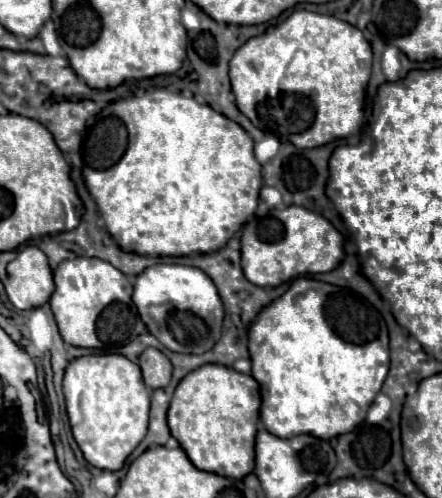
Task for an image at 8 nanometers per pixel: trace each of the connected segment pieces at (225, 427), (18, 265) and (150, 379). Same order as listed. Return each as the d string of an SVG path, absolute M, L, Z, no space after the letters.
M205 364L189 372L175 388L167 422L171 436L177 438L199 470L241 480L255 468L259 408L261 394L253 376L221 364Z
M37 246L19 250L17 258L7 264L7 279L3 284L9 302L17 310L43 306L55 290L47 256Z
M147 348L139 356L139 366L143 370L143 380L149 388L165 388L171 380L171 362L157 348Z

